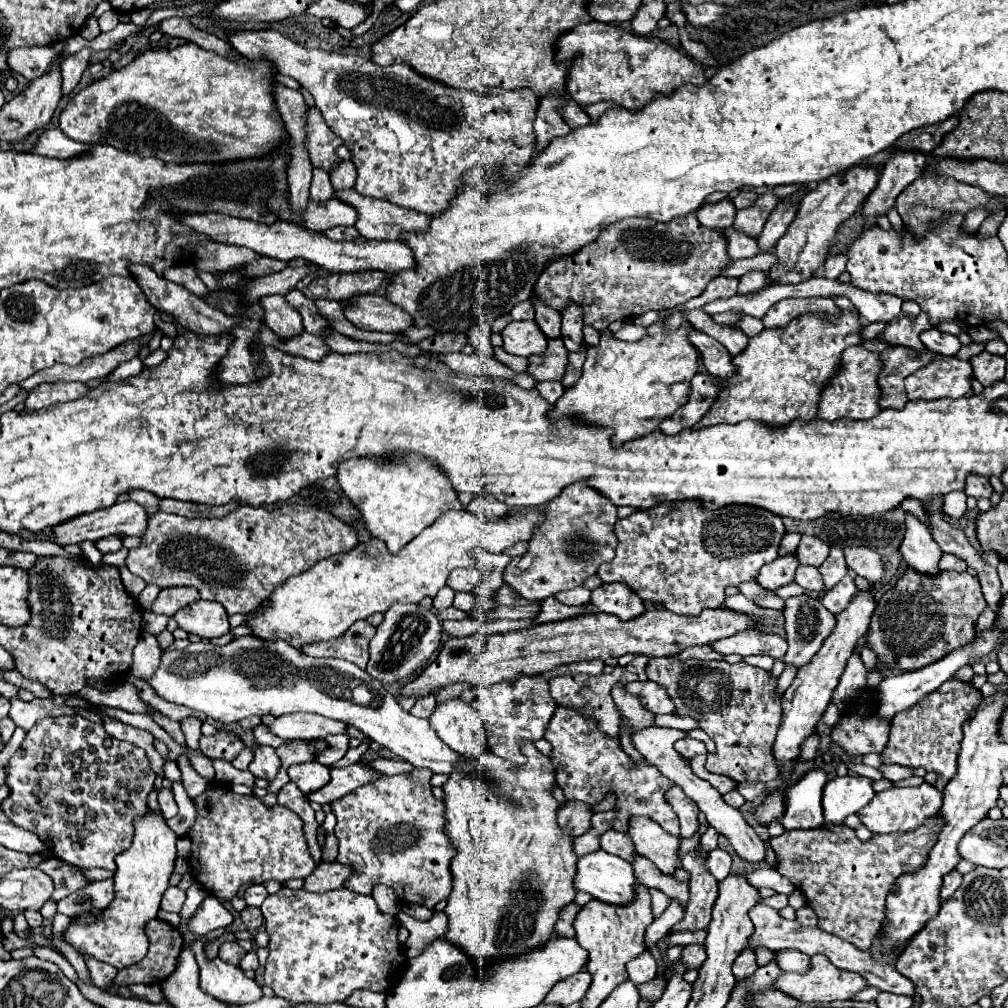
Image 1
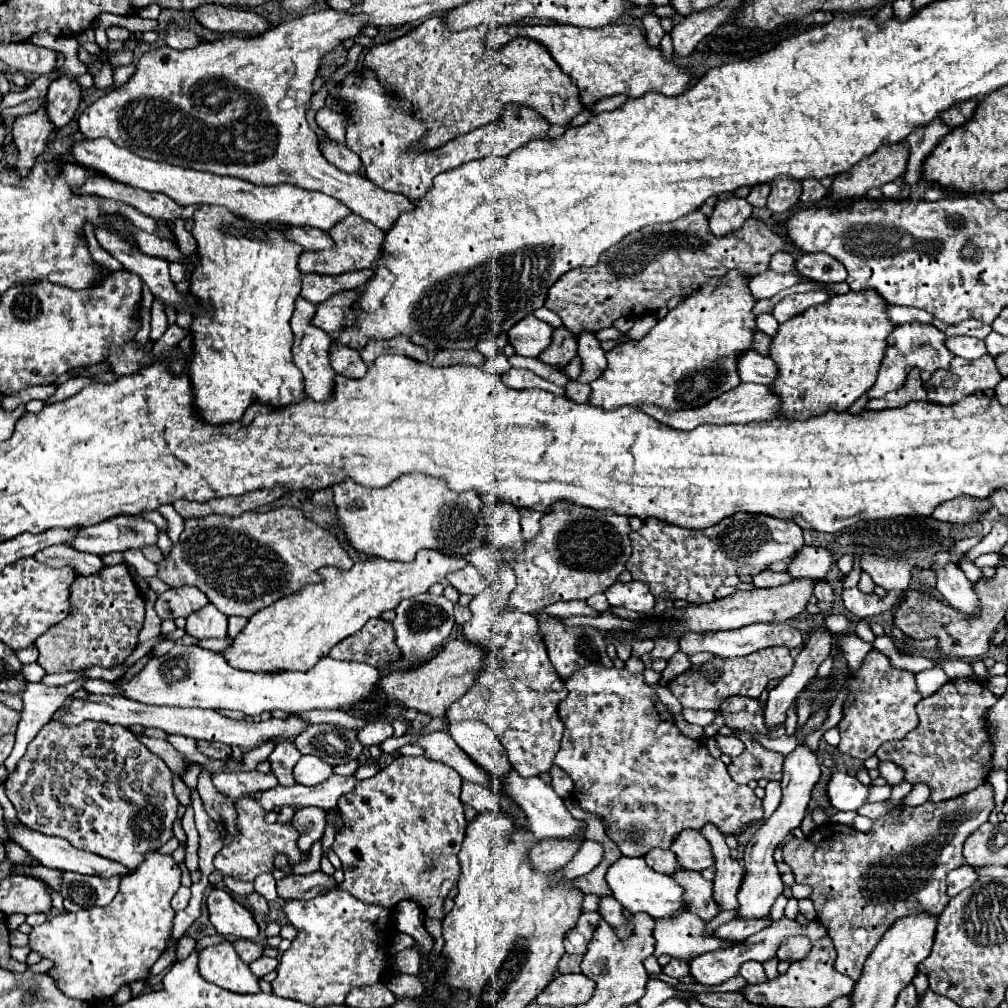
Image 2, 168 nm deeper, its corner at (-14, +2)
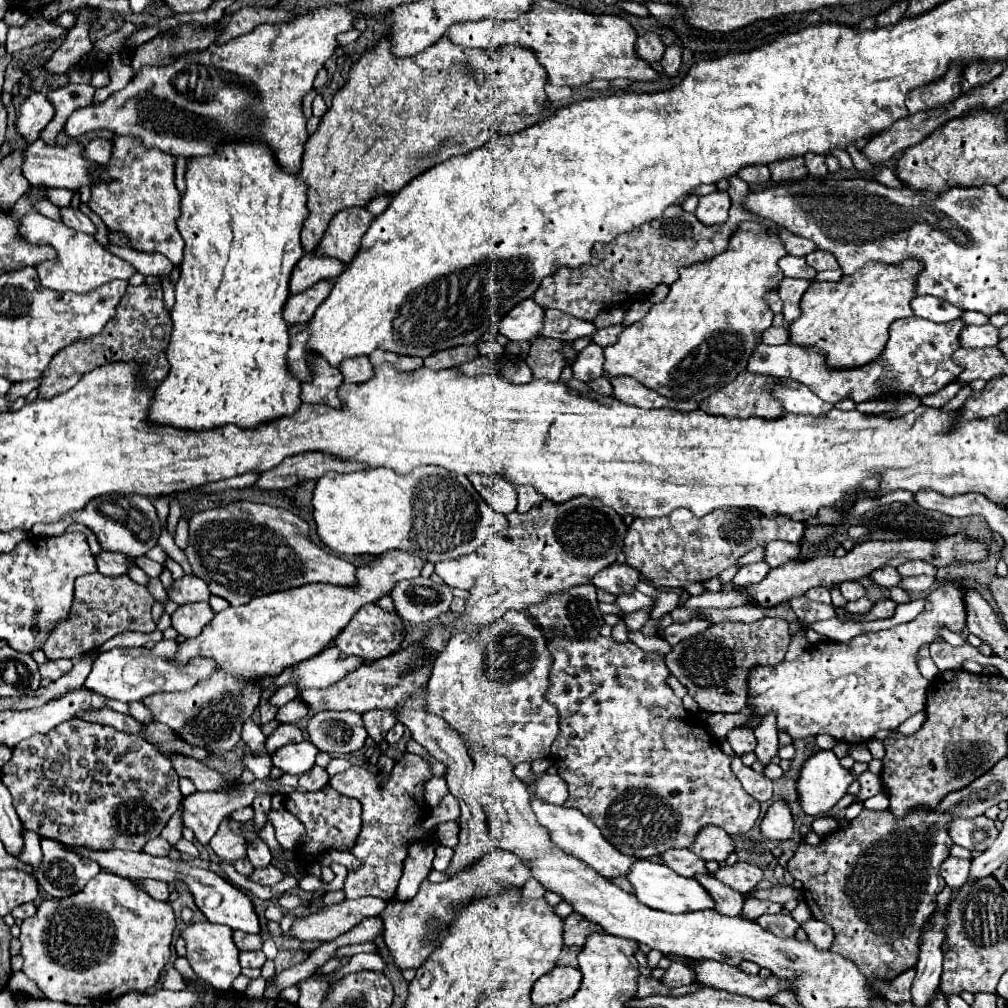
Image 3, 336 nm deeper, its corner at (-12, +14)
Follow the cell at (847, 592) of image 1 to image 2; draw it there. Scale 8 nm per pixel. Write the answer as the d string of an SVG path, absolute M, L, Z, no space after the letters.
M848 588L842 592L844 606L856 616L856 618L870 618L876 614L882 614L902 602L906 598L906 592L902 590L890 590L884 598L878 594L864 594L858 588Z

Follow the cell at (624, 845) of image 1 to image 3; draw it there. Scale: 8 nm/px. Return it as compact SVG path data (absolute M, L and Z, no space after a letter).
M672 848L672 850L666 850L662 856L662 864L666 864L668 868L672 868L676 874L680 876L694 876L694 874L706 874L706 866L704 866L704 860L698 858L696 854L692 854L690 850L680 850L680 848Z

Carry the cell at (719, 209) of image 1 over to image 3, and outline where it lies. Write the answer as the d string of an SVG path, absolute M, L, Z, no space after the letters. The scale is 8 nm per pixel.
M712 192L700 198L700 204L694 214L698 216L700 222L712 226L712 224L722 224L724 220L728 220L728 210L730 210L728 192Z

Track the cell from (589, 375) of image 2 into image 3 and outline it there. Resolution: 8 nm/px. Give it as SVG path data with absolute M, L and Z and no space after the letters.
M590 342L576 358L576 362L572 364L574 370L574 378L582 380L582 382L590 382L598 376L602 376L602 364L604 364L604 348Z

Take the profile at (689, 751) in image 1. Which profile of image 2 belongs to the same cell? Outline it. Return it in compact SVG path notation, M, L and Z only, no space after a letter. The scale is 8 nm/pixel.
M716 736L718 740L718 746L722 750L722 754L728 754L732 758L736 758L738 754L744 752L744 742L738 738L738 736Z

